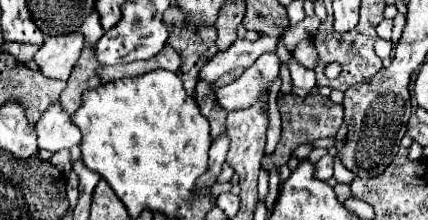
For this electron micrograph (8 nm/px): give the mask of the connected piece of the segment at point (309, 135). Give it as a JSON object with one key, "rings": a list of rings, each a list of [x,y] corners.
{"rings":[[[287,93],[277,99],[277,105],[279,105],[281,119],[283,119],[283,133],[281,133],[281,139],[279,139],[275,151],[269,157],[265,155],[261,161],[263,169],[267,169],[267,171],[271,171],[275,167],[283,167],[299,145],[311,143],[321,137],[335,137],[343,123],[343,105],[335,105],[329,97],[323,97],[319,93],[309,93],[307,97],[297,97],[297,95]]]}

